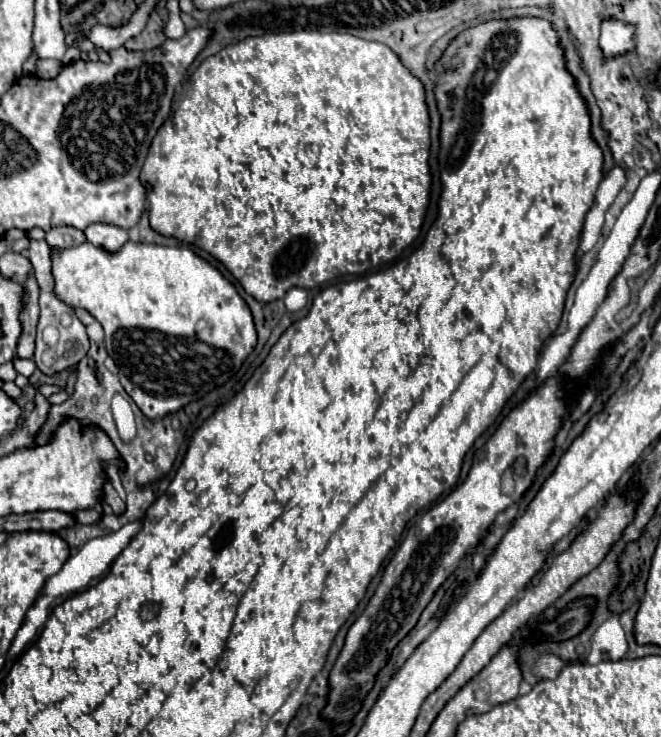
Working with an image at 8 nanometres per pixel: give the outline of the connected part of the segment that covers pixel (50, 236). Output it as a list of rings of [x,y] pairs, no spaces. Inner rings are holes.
[[[53,227],[47,231],[45,241],[49,243],[51,249],[63,251],[63,249],[71,249],[85,243],[85,233],[75,227]]]

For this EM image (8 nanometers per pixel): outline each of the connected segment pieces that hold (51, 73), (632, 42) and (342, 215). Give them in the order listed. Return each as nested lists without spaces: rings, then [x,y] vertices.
[[[43,59],[41,63],[37,63],[37,77],[41,79],[55,79],[63,69],[63,63],[61,61],[55,61],[55,59]]]
[[[603,17],[599,29],[599,49],[605,59],[613,59],[619,55],[627,55],[635,51],[637,33],[635,25],[615,17]]]
[[[286,31],[247,37],[237,45],[229,45],[217,55],[207,57],[175,93],[171,117],[161,125],[153,139],[141,171],[141,181],[147,187],[147,199],[151,203],[149,223],[161,235],[177,237],[209,251],[241,281],[247,293],[263,303],[283,299],[291,287],[313,289],[339,275],[363,275],[367,269],[397,259],[421,233],[433,183],[429,169],[429,131],[431,117],[423,81],[417,79],[387,45],[349,33],[321,31]]]

